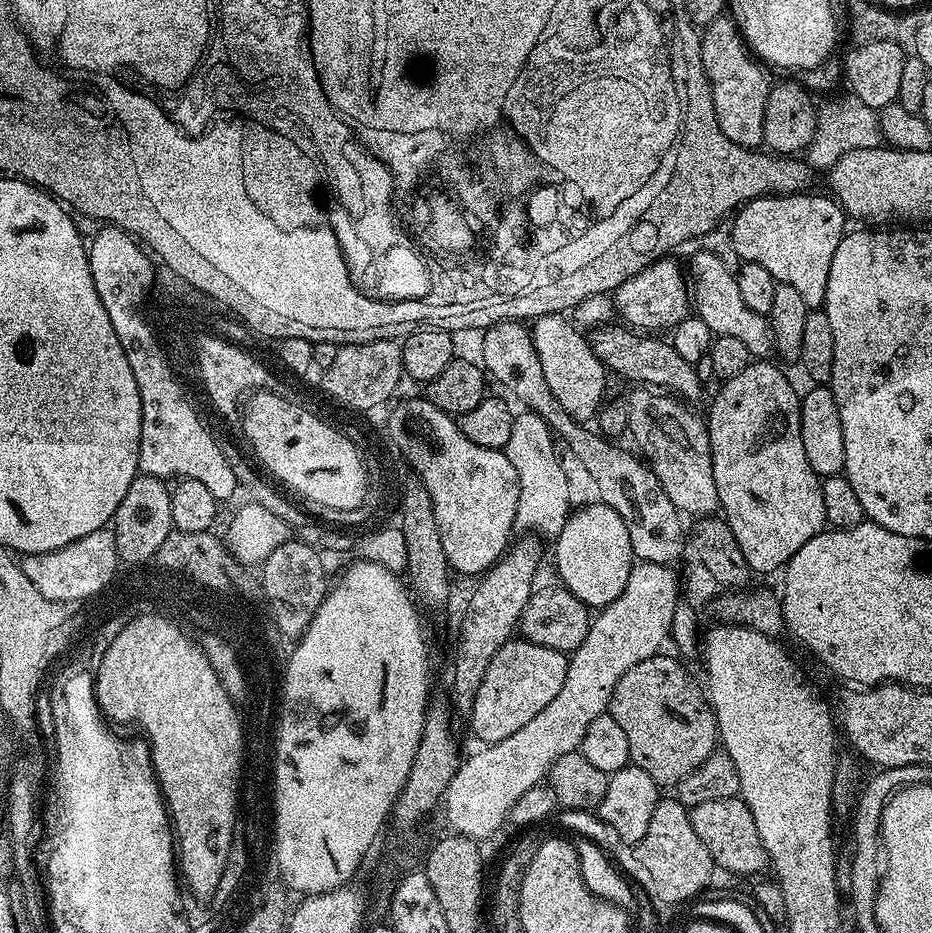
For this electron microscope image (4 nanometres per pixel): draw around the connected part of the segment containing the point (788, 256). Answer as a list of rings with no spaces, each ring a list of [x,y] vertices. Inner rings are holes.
[[[808,195],[760,196],[748,201],[731,217],[732,248],[741,261],[763,266],[777,282],[794,286],[809,310],[820,310],[826,298],[826,282],[830,282],[834,250],[846,235],[846,213],[827,195]]]

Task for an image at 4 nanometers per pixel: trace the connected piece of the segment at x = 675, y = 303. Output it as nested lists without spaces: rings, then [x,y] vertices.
[[[672,258],[654,261],[646,270],[634,274],[634,278],[626,278],[626,282],[616,288],[614,312],[619,319],[620,316],[624,319],[621,321],[625,325],[636,330],[674,329],[690,316],[690,284],[685,269],[683,272]]]

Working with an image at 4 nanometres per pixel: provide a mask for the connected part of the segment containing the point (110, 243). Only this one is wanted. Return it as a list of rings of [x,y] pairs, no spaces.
[[[112,225],[99,228],[87,247],[88,265],[95,290],[106,306],[106,314],[110,314],[110,326],[114,326],[118,342],[122,342],[126,362],[130,362],[134,382],[138,382],[138,398],[142,406],[139,471],[146,476],[157,476],[165,482],[173,478],[202,482],[218,502],[227,502],[236,486],[230,462],[226,462],[224,457],[225,449],[216,445],[215,438],[208,433],[207,426],[192,409],[187,394],[176,381],[177,373],[164,357],[153,325],[152,328],[148,325],[140,309],[154,284],[155,263],[149,253],[121,228]]]

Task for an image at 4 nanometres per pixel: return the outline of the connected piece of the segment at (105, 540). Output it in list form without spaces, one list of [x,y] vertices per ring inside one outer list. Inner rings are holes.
[[[94,530],[94,534],[86,534],[78,542],[70,542],[70,546],[62,546],[58,550],[50,550],[46,554],[30,554],[19,561],[22,574],[34,582],[34,587],[42,595],[59,604],[65,601],[84,602],[89,592],[95,592],[112,574],[113,542],[108,532]]]

